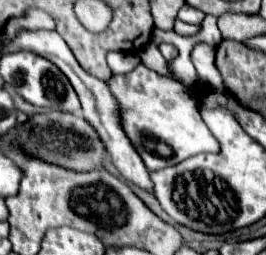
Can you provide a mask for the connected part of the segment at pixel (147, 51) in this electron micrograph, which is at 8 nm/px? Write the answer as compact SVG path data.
M146 44L142 50L140 50L140 60L146 64L146 66L150 66L152 70L156 70L158 74L164 74L164 76L170 76L170 72L168 72L168 66L166 66L166 60L160 56L160 52L156 50L156 44Z

